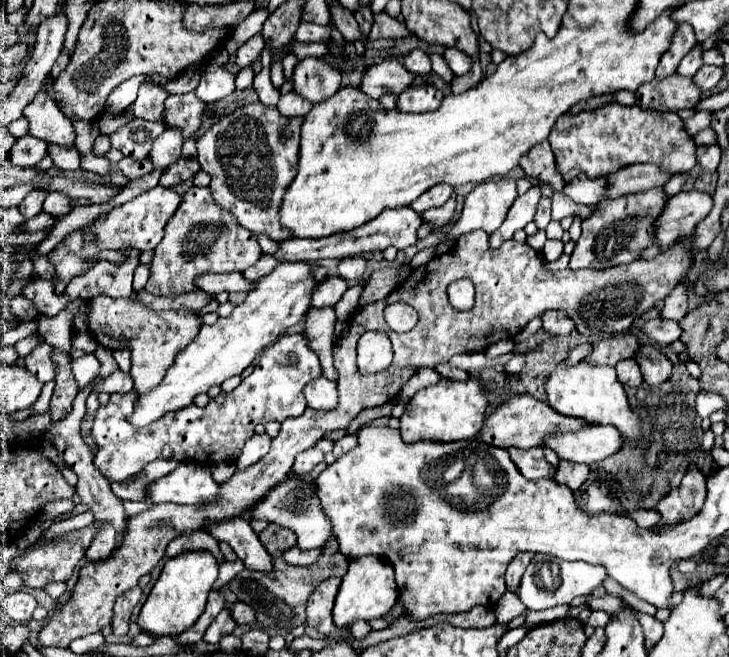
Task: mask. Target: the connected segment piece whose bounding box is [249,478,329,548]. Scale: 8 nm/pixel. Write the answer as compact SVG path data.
M309 478L281 482L277 488L273 488L269 492L269 496L265 496L265 500L255 504L249 510L249 514L253 518L275 522L275 524L291 528L297 534L297 544L301 548L317 548L329 540L329 520L325 520L325 516L321 516L321 508L317 506L315 484Z

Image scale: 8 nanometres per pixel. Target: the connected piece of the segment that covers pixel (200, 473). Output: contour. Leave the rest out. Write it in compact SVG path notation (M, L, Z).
M181 462L173 474L149 484L145 496L153 504L209 504L217 500L217 488L219 484L211 478L207 466Z

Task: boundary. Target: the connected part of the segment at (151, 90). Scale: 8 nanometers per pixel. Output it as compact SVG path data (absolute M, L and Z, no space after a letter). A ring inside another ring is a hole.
M151 82L141 84L137 100L131 104L131 112L135 118L151 120L151 122L163 122L163 102L167 98L167 92Z

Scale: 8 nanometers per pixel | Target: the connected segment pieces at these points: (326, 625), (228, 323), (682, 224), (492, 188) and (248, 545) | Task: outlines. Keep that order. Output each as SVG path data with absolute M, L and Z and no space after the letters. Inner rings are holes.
M331 576L331 578L323 580L315 588L315 592L307 604L307 624L317 628L325 636L339 636L339 634L349 632L349 628L333 628L331 610L333 610L333 600L337 596L339 584L341 584L339 576Z
M281 262L271 274L255 282L255 290L247 294L243 304L235 306L229 318L219 318L219 322L213 326L203 324L195 340L177 352L161 384L139 394L129 422L135 426L147 426L167 412L189 406L197 394L207 392L213 386L221 386L227 378L241 374L265 346L271 346L285 334L287 328L301 322L301 318L307 314L311 292L317 286L317 282L309 276L311 268L313 264Z
M699 190L679 192L671 196L661 214L655 220L655 244L659 248L667 248L675 244L679 238L689 238L695 226L709 214L713 206L713 198Z
M489 180L485 184L477 184L465 198L463 214L457 220L453 232L447 238L459 238L471 230L485 230L487 234L495 232L507 216L513 200L517 198L515 180Z
M233 518L219 524L209 522L207 530L217 540L225 540L245 568L257 570L257 572L273 570L271 554L263 548L263 544L259 542L259 536L253 532L251 524L245 518Z

